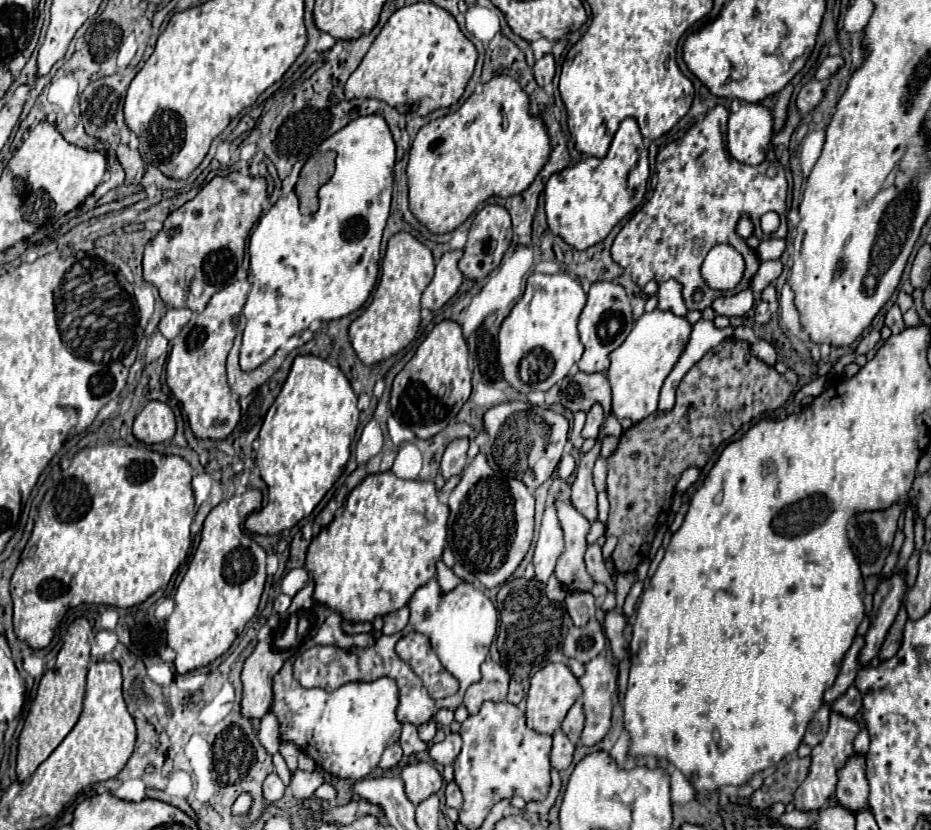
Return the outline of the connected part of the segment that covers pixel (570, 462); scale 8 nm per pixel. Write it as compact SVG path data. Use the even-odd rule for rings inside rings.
M567 451L567 453L563 455L563 459L561 459L561 463L559 463L557 475L559 475L561 479L567 479L573 471L575 471L575 459L573 459L573 455Z

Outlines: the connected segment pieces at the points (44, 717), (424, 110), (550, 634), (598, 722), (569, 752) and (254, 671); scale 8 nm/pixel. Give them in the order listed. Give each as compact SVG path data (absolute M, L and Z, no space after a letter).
M85 617L75 619L67 633L65 643L57 655L55 667L47 669L43 679L39 681L35 701L31 703L29 715L25 719L25 725L19 733L19 753L17 753L17 779L23 783L27 781L35 769L59 747L59 743L67 737L67 733L75 727L85 694L87 667L90 662L91 643L90 637L94 637L92 626Z
M413 3L389 17L361 65L347 79L345 97L377 97L403 115L429 115L459 101L475 61L475 45L461 33L449 11L433 3Z
M509 579L499 595L497 603L501 605L499 611L499 633L497 633L497 649L501 653L501 663L511 671L513 677L521 679L527 683L529 673L533 665L537 663L539 667L547 661L547 655L551 649L559 649L565 637L565 615L567 609L559 601L549 601L545 595L545 589L539 581L527 581L527 579Z
M605 653L597 655L585 665L585 673L579 677L579 685L583 687L581 701L585 709L585 729L581 743L585 747L593 747L611 727L611 697L617 691L617 675Z
M557 729L553 733L553 749L551 749L551 765L559 771L567 769L571 765L573 759L573 751L575 745L569 741L569 737L565 737L565 733L561 729Z
M273 639L257 643L257 647L247 657L241 671L241 681L243 681L241 715L243 717L261 719L269 711L273 701L271 681L291 655L293 655L293 649L287 649L287 651L273 649Z

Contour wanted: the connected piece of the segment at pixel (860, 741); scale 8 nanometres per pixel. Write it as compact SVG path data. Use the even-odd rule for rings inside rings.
M861 729L861 733L853 741L853 753L855 755L865 755L869 749L869 733L867 729Z

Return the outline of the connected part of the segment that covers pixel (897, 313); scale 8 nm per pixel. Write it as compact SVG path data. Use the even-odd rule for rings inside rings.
M893 305L889 311L887 311L887 315L885 315L885 325L889 327L889 329L905 329L905 323L903 323L903 313L901 313L901 309L897 307L897 305Z

